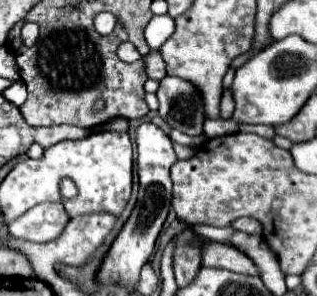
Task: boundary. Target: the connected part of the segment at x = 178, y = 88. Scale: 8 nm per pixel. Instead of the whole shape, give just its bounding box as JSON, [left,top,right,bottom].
[157,76,205,136]

